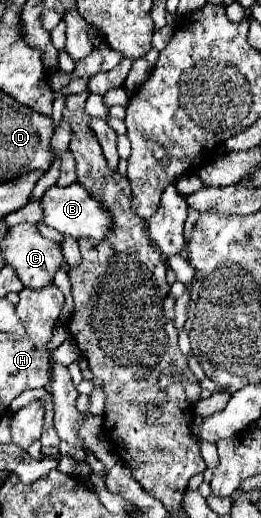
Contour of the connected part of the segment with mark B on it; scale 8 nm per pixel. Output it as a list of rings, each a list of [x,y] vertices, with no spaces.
[[[77,182],[65,188],[59,186],[51,186],[49,190],[45,190],[45,194],[41,196],[41,210],[43,210],[43,224],[55,228],[61,234],[67,234],[75,240],[79,238],[93,238],[93,240],[101,240],[107,236],[107,230],[111,226],[111,214],[109,210],[105,210],[105,206],[101,206],[101,202],[95,202],[95,198],[91,194],[87,194],[87,190],[83,186],[79,186]]]

